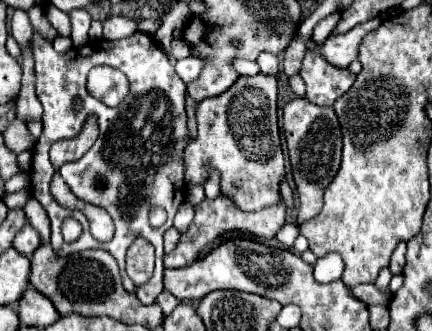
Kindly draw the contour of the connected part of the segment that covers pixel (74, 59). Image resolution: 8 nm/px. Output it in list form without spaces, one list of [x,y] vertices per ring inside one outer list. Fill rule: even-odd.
[[[32,32],[32,56],[34,56],[34,74],[36,74],[36,96],[44,106],[42,116],[42,136],[38,138],[32,150],[32,196],[42,204],[50,222],[52,222],[52,248],[58,256],[70,256],[74,252],[82,252],[88,248],[102,248],[110,252],[118,266],[122,284],[128,292],[134,292],[142,304],[152,304],[156,296],[162,292],[164,280],[164,266],[162,266],[162,234],[166,228],[172,226],[172,218],[178,206],[186,198],[186,184],[184,184],[184,148],[188,144],[188,130],[186,130],[186,110],[184,110],[184,96],[186,84],[178,78],[174,68],[170,66],[168,58],[162,54],[156,40],[144,32],[136,32],[124,40],[94,40],[84,46],[76,46],[66,54],[58,54],[52,48],[52,42],[44,38],[40,32]],[[98,64],[110,64],[122,70],[130,78],[130,94],[120,108],[110,108],[100,100],[92,98],[86,92],[86,76]],[[80,100],[80,110],[74,108],[74,102]],[[88,114],[98,116],[100,136],[94,146],[76,162],[66,162],[60,166],[60,174],[70,186],[70,190],[84,202],[102,206],[116,224],[116,234],[110,242],[102,244],[96,242],[88,228],[82,224],[86,216],[76,210],[62,208],[48,190],[50,178],[54,174],[54,166],[50,164],[48,150],[54,142],[62,138],[74,138],[82,122]],[[102,176],[106,180],[106,188],[96,188],[96,178]],[[152,204],[164,206],[168,212],[168,220],[162,228],[152,228],[148,224],[148,208]],[[66,218],[76,218],[82,224],[82,236],[74,242],[66,242],[62,238],[62,222]],[[136,236],[144,236],[156,248],[156,270],[154,276],[140,288],[132,284],[132,280],[124,272],[124,256],[126,248],[132,244]]]

